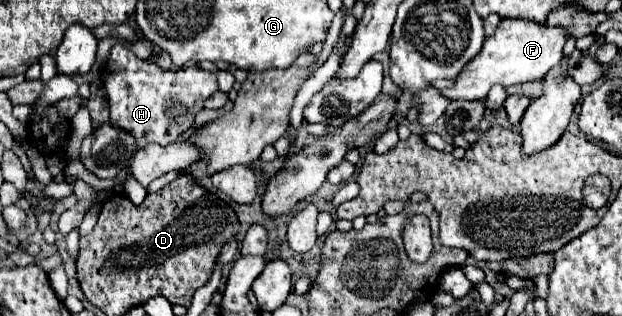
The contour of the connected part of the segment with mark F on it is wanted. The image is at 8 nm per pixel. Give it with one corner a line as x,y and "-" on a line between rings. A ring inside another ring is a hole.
501,20
495,34
485,38
481,52
467,62
467,66
463,66
453,82
453,88
441,90
441,94
449,100
483,100
493,84
509,88
513,84
539,80
547,74
547,70
561,62
565,42
567,36
563,28
539,26
527,20

